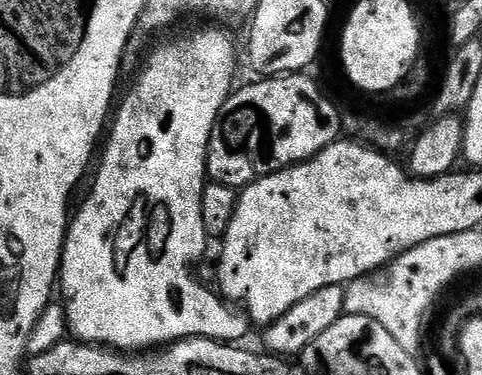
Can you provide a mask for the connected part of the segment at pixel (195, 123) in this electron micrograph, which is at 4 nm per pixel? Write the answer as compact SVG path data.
M219 26L203 27L207 28L152 50L147 65L114 109L106 137L107 149L91 184L91 193L79 213L70 217L57 292L63 295L68 333L76 341L139 354L176 340L223 338L226 332L249 328L242 311L229 306L222 295L211 293L191 277L191 267L202 258L209 243L205 222L201 222L201 194L209 180L207 147L221 106L233 91L231 79L235 76L235 44L227 33L230 31Z

